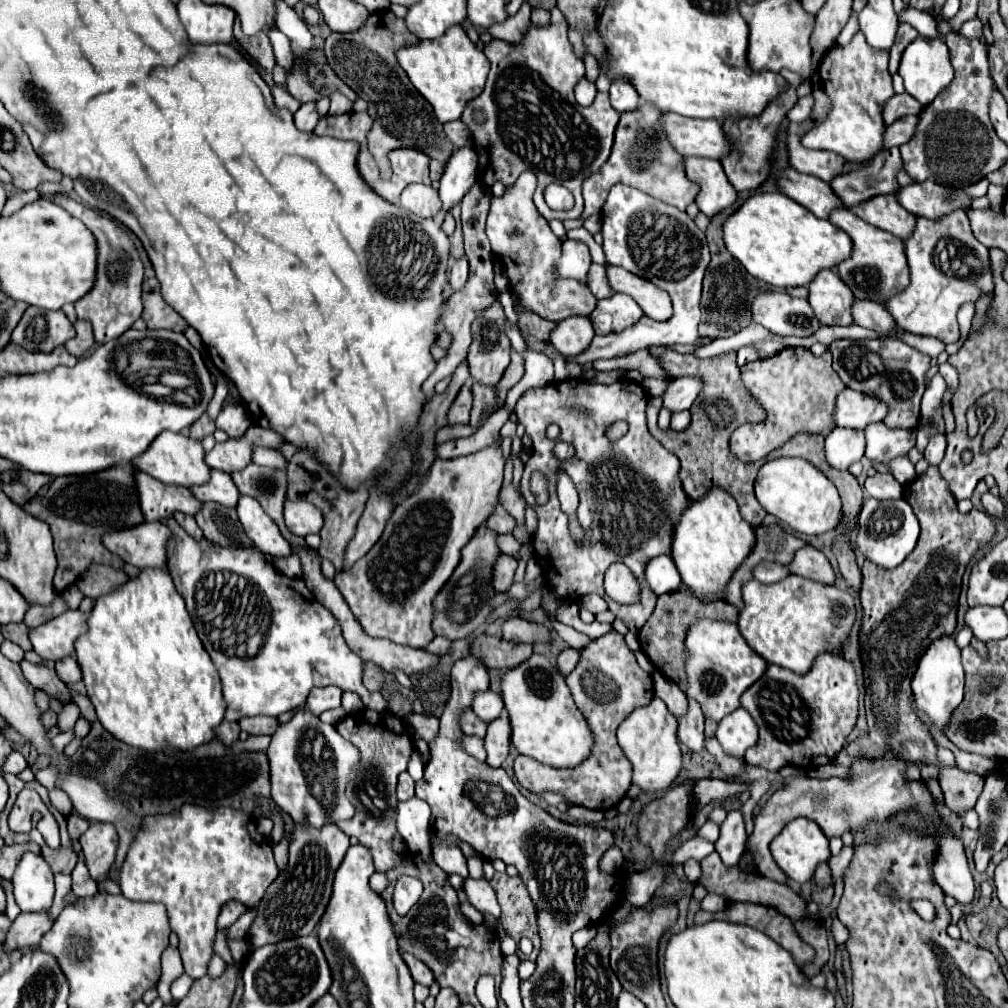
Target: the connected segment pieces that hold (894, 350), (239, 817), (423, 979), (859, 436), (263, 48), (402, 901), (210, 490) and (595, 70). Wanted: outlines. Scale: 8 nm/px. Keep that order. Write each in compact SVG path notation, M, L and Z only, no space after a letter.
M842 338L830 344L830 352L834 356L834 370L848 388L876 396L888 404L890 412L884 418L886 426L904 430L912 430L918 426L920 400L924 394L924 374L930 368L930 356L894 338L876 338L876 340Z
M184 804L176 814L156 814L142 820L122 864L118 884L128 900L160 902L166 906L170 928L180 940L178 950L182 954L184 972L198 980L206 976L208 964L214 956L216 920L222 906L230 900L238 900L244 906L256 906L278 872L280 870L272 856L272 844L266 836L258 834L252 816L236 808L216 808L212 812L210 808L198 804Z
M404 952L402 956L404 956L404 960L408 962L408 968L412 970L412 976L414 976L416 982L420 982L420 984L424 984L424 986L430 986L430 984L436 980L434 974L432 974L432 970L430 970L424 962L420 962L418 958L414 958L414 956L408 954L408 952Z
M834 428L826 436L826 460L836 470L846 470L852 462L862 460L866 448L864 432L852 428Z
M236 18L234 22L234 38L238 40L238 44L262 66L266 68L268 72L272 72L274 68L274 52L272 52L272 46L268 42L268 36L264 32L256 34L256 36L246 36L240 28L240 20Z
M400 876L396 888L394 888L394 908L400 916L406 916L410 908L418 902L422 894L422 882L416 878Z
M212 470L212 478L208 484L192 488L192 494L196 494L200 502L218 502L228 508L236 508L240 498L240 492L236 484L232 482L232 476L218 470Z
M585 50L585 57L583 62L586 70L585 77L590 81L595 82L600 73L596 59L588 54Z

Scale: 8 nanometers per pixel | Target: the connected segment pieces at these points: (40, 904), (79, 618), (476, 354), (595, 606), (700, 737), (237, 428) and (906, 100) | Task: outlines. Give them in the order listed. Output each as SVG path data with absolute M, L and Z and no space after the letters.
M26 852L16 866L12 884L22 912L44 912L52 906L54 874L42 856Z
M66 610L50 622L30 630L34 652L44 660L62 660L74 656L74 642L88 632L88 614L80 610Z
M494 302L474 324L474 342L468 352L470 374L484 386L494 386L510 364L510 340L504 334L506 314L500 302Z
M596 594L580 598L580 606L582 606L582 608L588 608L592 614L598 614L598 612L602 612L602 610L608 608L606 602L604 602L600 596L596 596Z
M688 700L688 712L678 718L678 740L694 752L704 748L704 714L696 700Z
M234 403L224 406L220 416L216 418L216 428L224 430L230 438L244 436L244 432L248 430L250 424L252 424L252 418L250 418L248 410L244 406L236 406Z
M896 94L892 96L886 106L884 106L884 122L890 126L894 120L902 118L902 116L908 116L908 114L918 114L922 110L920 102L916 102L916 98L912 98L910 94Z

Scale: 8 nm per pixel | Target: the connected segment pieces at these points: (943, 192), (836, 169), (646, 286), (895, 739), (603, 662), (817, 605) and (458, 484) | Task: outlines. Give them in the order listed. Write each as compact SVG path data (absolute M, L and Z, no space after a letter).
M932 180L904 186L898 194L898 200L908 212L932 222L938 222L954 210L970 208L970 198L962 188L946 188Z
M818 102L814 106L814 112L808 118L808 122L804 122L804 124L790 124L788 126L788 154L790 154L790 166L794 170L830 182L832 178L836 178L844 170L846 160L840 158L834 152L810 150L810 148L804 148L800 144L800 128L802 128L802 134L806 130L810 130L818 122L818 116L820 116L818 110L822 110L822 118L824 118L824 114L828 114L828 110L830 110L830 104L820 104Z
M608 266L606 274L612 290L632 296L648 318L658 322L666 322L668 318L672 318L672 302L666 290L628 270L620 270L618 266Z
M930 466L924 476L904 486L904 498L914 508L920 520L920 538L912 554L896 568L884 570L874 562L862 566L860 600L864 608L860 652L864 664L866 684L866 718L868 718L868 744L866 754L880 756L886 750L894 750L908 762L926 760L938 766L940 786L946 806L954 814L964 814L976 806L984 778L958 768L942 768L936 758L936 744L930 738L926 726L910 708L910 680L916 672L916 664L924 650L940 636L952 634L956 628L958 594L966 564L972 554L992 540L996 526L994 520L980 510L960 514L956 500L952 498L948 484L940 478L936 466Z
M610 632L598 640L592 640L586 648L580 650L580 660L572 674L566 678L566 684L576 706L588 720L588 726L596 740L588 762L582 762L572 770L558 770L552 766L542 766L528 756L518 756L514 762L514 774L518 782L530 792L556 792L566 796L576 806L610 810L626 796L632 784L632 766L616 744L616 728L632 710L650 704L654 698L652 676L638 666L634 652L624 642L624 636Z
M794 574L776 584L750 580L744 584L742 594L744 608L738 628L746 642L770 664L788 668L796 674L806 674L818 654L842 652L856 620L854 598L848 592Z
M488 446L476 454L442 460L436 458L434 468L430 468L428 478L420 484L416 494L404 498L392 518L386 524L382 538L372 546L372 550L360 558L352 568L338 572L334 576L336 588L342 592L348 608L354 618L360 622L364 632L372 638L388 638L396 644L426 648L434 640L432 618L434 618L434 598L442 590L442 586L452 576L454 568L460 562L460 550L470 542L474 532L486 524L486 520L494 514L498 504L498 492L502 486L504 472L504 456L500 446Z

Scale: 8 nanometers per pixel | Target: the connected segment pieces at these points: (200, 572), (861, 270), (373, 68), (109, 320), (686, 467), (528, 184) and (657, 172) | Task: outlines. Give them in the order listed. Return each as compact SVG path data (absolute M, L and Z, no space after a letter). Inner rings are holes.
M174 518L164 524L172 530L172 538L168 540L168 570L176 584L176 590L186 602L186 608L192 616L194 628L206 652L210 654L214 666L220 672L224 700L228 704L228 722L258 714L278 718L280 714L290 712L292 708L302 708L308 698L308 692L314 686L338 686L340 690L356 692L366 708L386 710L384 698L380 694L378 698L372 698L372 692L366 690L362 684L362 658L352 654L352 650L342 638L338 622L332 618L332 614L328 614L328 610L324 610L324 606L320 606L320 602L316 602L308 594L308 590L304 590L300 580L286 578L274 566L268 566L260 550L228 550L212 546L212 542L208 540L196 542L194 538L188 538L188 534L180 530L180 526L174 524ZM216 574L222 574L226 578L226 584L222 588L222 602L216 600L214 594Z
M834 210L830 214L830 222L842 228L846 234L850 234L854 242L854 252L848 260L840 262L838 274L840 278L848 284L848 288L854 292L858 300L872 300L878 304L886 304L888 298L900 294L908 284L908 264L906 264L906 254L904 254L904 242L890 232L884 232L860 218L856 218L850 210ZM904 270L904 276L900 276Z
M386 10L386 12L372 14L362 30L348 32L348 34L334 32L326 38L326 44L324 44L328 64L332 66L336 76L342 82L346 82L360 98L368 102L368 114L374 120L372 130L368 132L368 148L376 158L380 166L380 174L384 178L388 178L390 174L388 152L396 148L404 148L404 140L408 140L406 146L422 150L424 154L428 154L430 158L436 158L442 164L446 164L450 156L456 152L454 144L444 134L442 124L436 120L432 106L412 86L406 72L400 68L396 60L398 48L412 46L416 42L418 38L406 28L404 20L396 18L390 10Z
M46 196L48 200L58 202L68 214L72 214L74 218L78 218L80 222L84 222L92 234L98 240L98 276L96 276L96 284L94 288L80 300L76 302L76 314L78 320L86 320L92 324L94 328L94 338L96 344L106 344L112 338L118 338L120 334L124 334L142 314L142 274L144 274L144 266L140 262L140 256L134 248L134 242L130 240L130 236L108 216L98 214L96 210L68 198L68 196Z
M657 346L648 348L654 356L662 356L662 366L670 376L698 376L702 380L702 392L698 394L696 402L690 408L692 414L692 424L684 432L662 432L658 428L657 413L659 405L662 405L661 397L651 397L646 408L647 426L650 434L658 438L672 454L678 456L682 470L680 470L680 480L686 486L686 494L692 500L704 498L712 488L722 488L724 492L732 494L732 498L738 502L742 518L752 524L760 526L766 510L758 504L754 490L748 490L748 464L732 458L728 450L728 438L732 434L732 426L742 426L746 422L760 422L764 420L764 410L756 406L756 400L750 398L748 390L744 388L740 380L740 368L736 366L736 352L730 352L726 356L714 356L714 358L698 358L692 354L676 354L672 350Z
M524 172L514 182L514 186L506 188L506 192L500 198L492 198L492 206L490 206L488 220L486 220L486 234L490 238L492 252L496 256L500 256L500 260L504 260L506 272L510 276L510 290L512 290L512 294L518 296L522 310L532 310L538 316L542 316L546 320L554 320L554 322L560 322L568 316L590 316L592 310L596 308L596 298L590 292L590 288L580 286L580 282L576 282L576 280L556 280L552 274L552 264L562 254L562 242L550 230L546 218L536 210L534 200L532 200L534 190L536 190L536 176L532 172Z
M648 102L640 104L636 110L620 114L620 122L616 126L616 138L614 138L614 146L608 162L583 182L584 212L580 214L582 220L586 220L588 216L600 214L608 197L608 190L618 182L638 188L680 210L686 210L688 204L694 202L700 188L696 182L688 180L684 170L684 156L678 154L668 142L664 128L660 124L660 118L662 118L662 112Z

